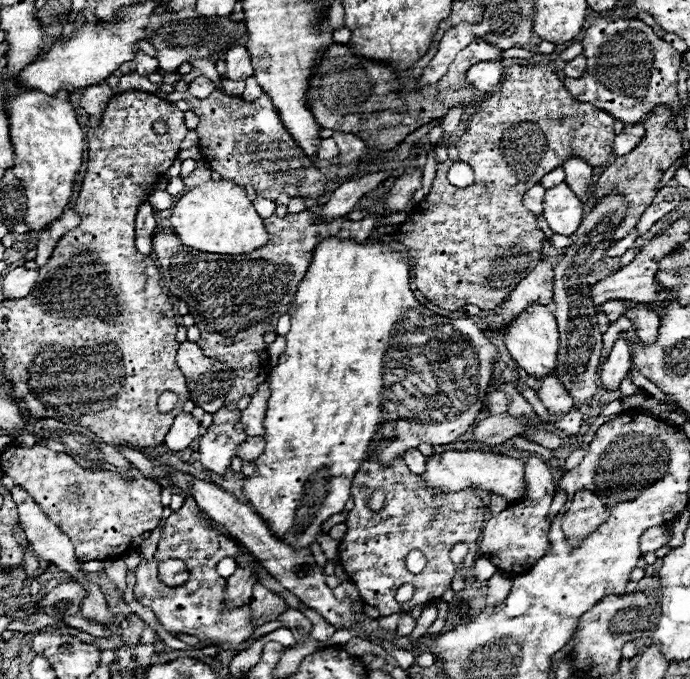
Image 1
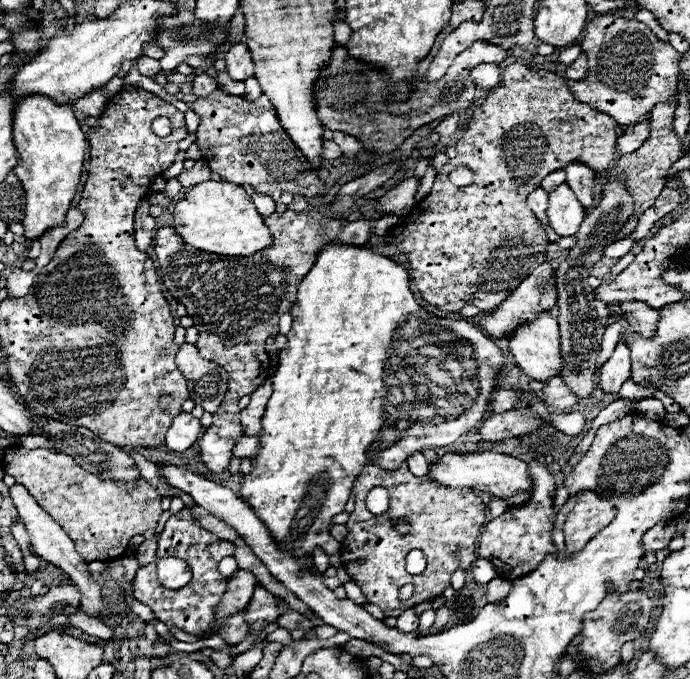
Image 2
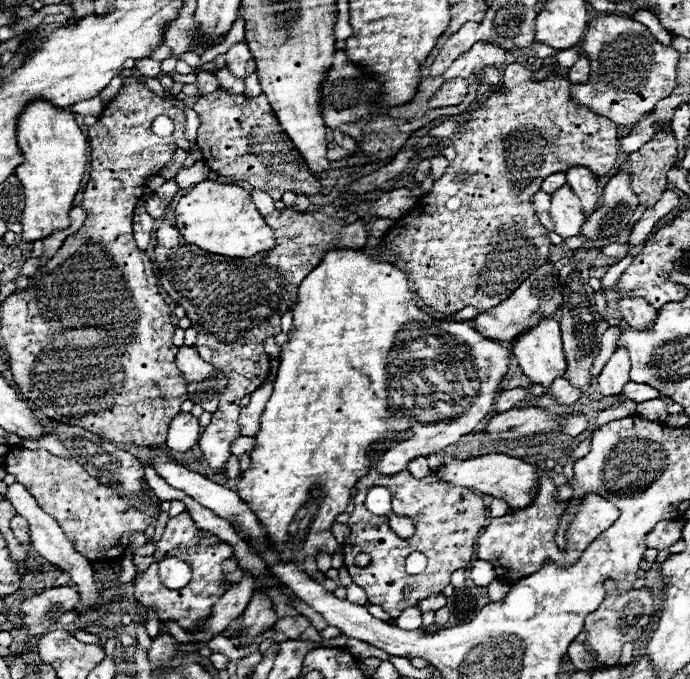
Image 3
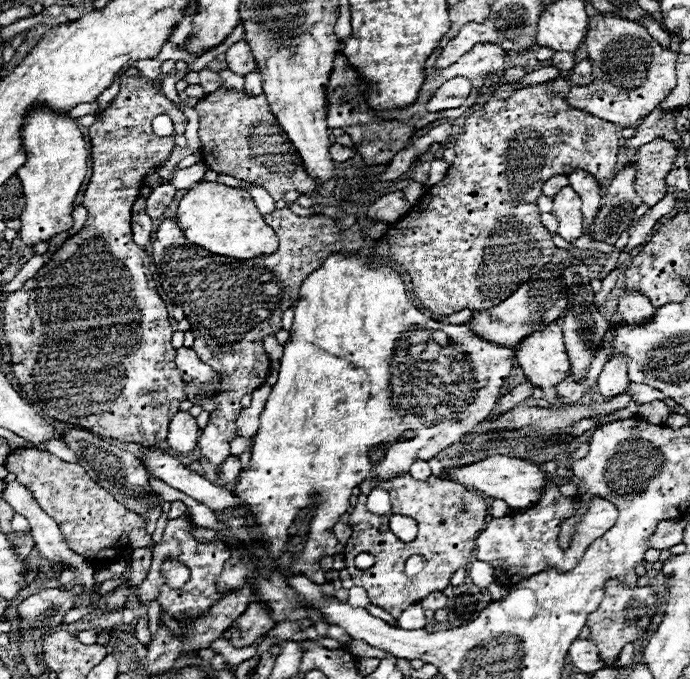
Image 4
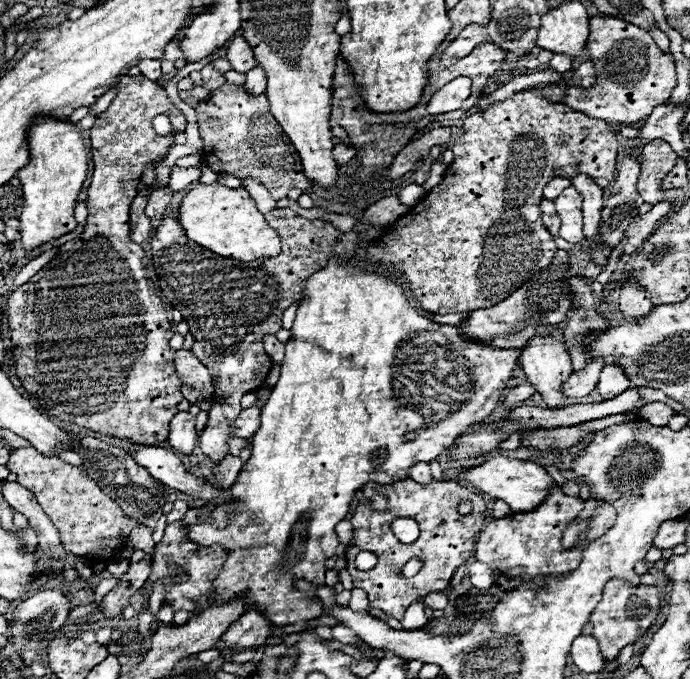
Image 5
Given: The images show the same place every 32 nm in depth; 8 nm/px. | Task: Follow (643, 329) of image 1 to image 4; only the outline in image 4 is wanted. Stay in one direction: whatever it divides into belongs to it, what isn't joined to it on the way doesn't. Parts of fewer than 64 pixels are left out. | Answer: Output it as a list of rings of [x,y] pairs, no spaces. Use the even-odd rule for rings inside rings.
[[[624,290],[618,300],[618,310],[620,310],[624,322],[634,324],[640,320],[648,320],[648,316],[652,316],[652,312],[656,308],[650,304],[648,296],[634,292],[634,290]]]

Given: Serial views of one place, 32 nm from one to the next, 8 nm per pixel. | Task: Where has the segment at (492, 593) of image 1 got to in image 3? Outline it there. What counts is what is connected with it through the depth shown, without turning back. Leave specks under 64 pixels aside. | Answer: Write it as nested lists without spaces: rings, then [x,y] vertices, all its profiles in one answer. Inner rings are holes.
[[[494,580],[494,582],[488,586],[488,598],[490,598],[490,600],[502,600],[502,598],[508,594],[508,590],[510,590],[508,584]]]

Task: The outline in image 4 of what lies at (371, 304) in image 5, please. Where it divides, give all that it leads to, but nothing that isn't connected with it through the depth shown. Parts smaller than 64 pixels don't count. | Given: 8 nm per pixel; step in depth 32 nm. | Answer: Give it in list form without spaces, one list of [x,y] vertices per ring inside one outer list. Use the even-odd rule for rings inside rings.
[[[332,254],[328,256],[328,260],[324,262],[322,268],[318,268],[316,272],[312,272],[312,276],[308,276],[308,280],[304,280],[302,288],[300,288],[300,300],[296,304],[294,310],[294,324],[290,328],[290,340],[284,344],[284,356],[280,360],[280,374],[278,374],[278,382],[272,386],[272,394],[270,400],[266,402],[262,416],[260,416],[260,430],[256,432],[256,436],[252,438],[252,458],[248,462],[248,466],[240,472],[238,476],[238,484],[234,486],[232,494],[240,498],[240,504],[252,514],[252,518],[256,520],[256,528],[248,526],[244,516],[228,516],[224,512],[216,514],[216,518],[220,522],[224,522],[232,534],[232,538],[238,544],[244,544],[246,548],[246,556],[240,556],[240,550],[236,550],[234,542],[228,542],[224,538],[222,532],[212,530],[212,528],[202,528],[196,526],[192,530],[192,536],[200,542],[222,542],[232,550],[230,560],[226,562],[220,578],[216,580],[216,586],[220,590],[220,594],[230,594],[234,590],[240,590],[244,586],[244,582],[250,584],[252,588],[252,596],[254,600],[262,602],[268,606],[274,622],[286,622],[286,620],[302,620],[308,618],[308,610],[312,608],[312,604],[308,604],[298,592],[292,590],[292,586],[286,580],[286,572],[294,572],[294,574],[304,574],[308,576],[312,582],[316,584],[324,584],[324,570],[320,568],[320,560],[324,556],[334,556],[336,552],[336,536],[332,532],[334,524],[340,520],[340,516],[348,510],[350,506],[350,498],[352,498],[352,490],[358,488],[364,480],[376,478],[376,480],[392,480],[396,476],[402,476],[408,472],[408,468],[416,462],[416,460],[430,460],[434,456],[438,456],[444,448],[448,448],[450,444],[456,444],[464,434],[472,432],[474,426],[478,426],[482,420],[486,420],[490,416],[490,412],[494,410],[498,396],[500,396],[500,388],[506,384],[506,378],[510,376],[510,370],[514,368],[514,360],[516,360],[516,350],[514,348],[500,348],[496,344],[488,344],[486,340],[478,340],[478,336],[474,336],[464,324],[444,324],[444,322],[436,322],[432,318],[428,318],[426,314],[422,314],[420,310],[416,310],[408,298],[406,292],[406,284],[402,280],[402,276],[398,272],[394,272],[392,268],[384,268],[384,266],[376,266],[366,262],[364,258],[352,254],[352,256],[342,256],[342,254]],[[434,332],[442,332],[442,340],[434,340]]]

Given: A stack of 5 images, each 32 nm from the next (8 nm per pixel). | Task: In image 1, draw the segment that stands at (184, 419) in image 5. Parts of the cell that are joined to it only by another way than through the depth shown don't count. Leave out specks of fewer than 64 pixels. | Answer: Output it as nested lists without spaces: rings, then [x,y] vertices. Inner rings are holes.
[[[182,412],[174,418],[174,424],[170,426],[164,444],[172,452],[180,452],[186,450],[198,436],[200,436],[200,420],[196,420],[188,412]]]

